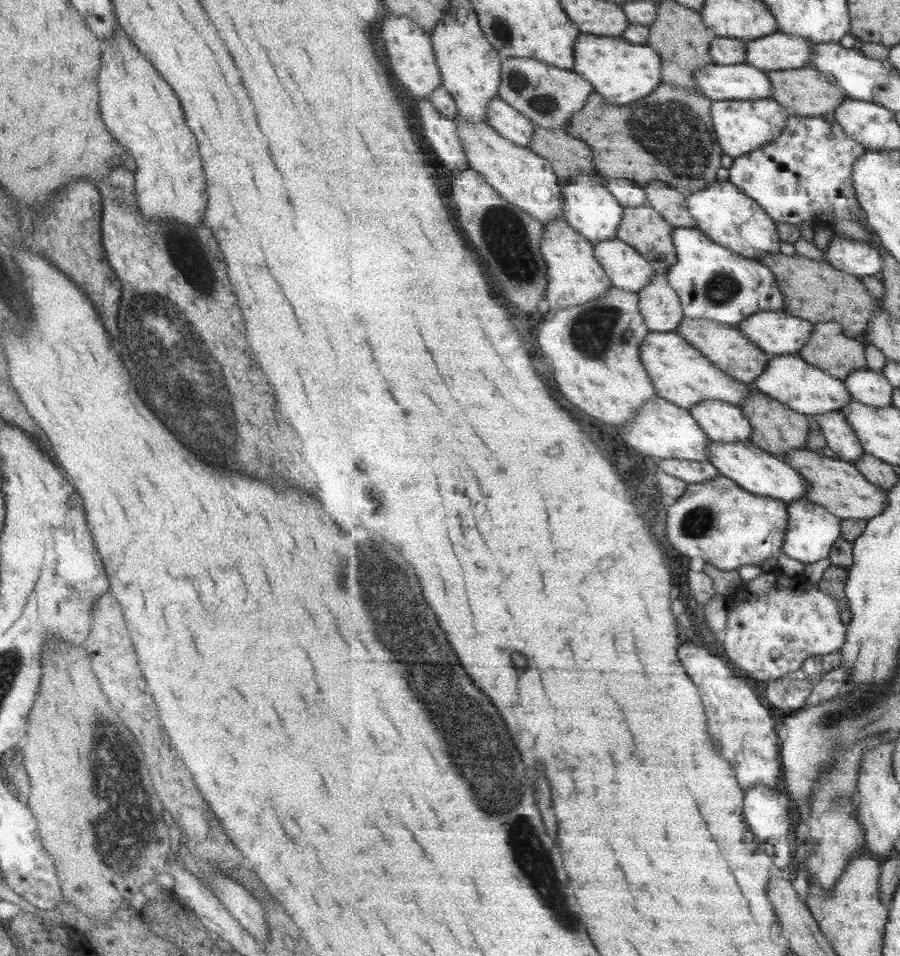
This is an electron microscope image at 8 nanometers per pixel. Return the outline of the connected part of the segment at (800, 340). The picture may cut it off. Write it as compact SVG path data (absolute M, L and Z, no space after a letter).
M786 310L763 311L747 317L737 328L770 357L774 357L799 354L814 332L814 323Z

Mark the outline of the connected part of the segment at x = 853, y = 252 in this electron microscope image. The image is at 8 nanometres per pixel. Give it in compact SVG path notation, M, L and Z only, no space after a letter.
M834 233L834 238L823 251L827 263L859 279L880 277L883 270L883 252L868 240L855 240Z

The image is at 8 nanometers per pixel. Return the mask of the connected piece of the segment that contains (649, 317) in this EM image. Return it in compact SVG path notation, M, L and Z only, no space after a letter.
M657 273L638 293L642 315L650 330L675 331L683 320L684 308L668 275Z

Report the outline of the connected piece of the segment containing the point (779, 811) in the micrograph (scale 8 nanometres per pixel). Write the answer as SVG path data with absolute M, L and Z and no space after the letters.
M755 785L753 789L746 791L745 818L755 836L759 838L761 846L767 850L765 854L774 859L779 869L787 868L791 862L791 850L789 850L789 838L791 838L791 816L789 816L789 807L785 803L783 794L776 786L768 787L767 785Z

